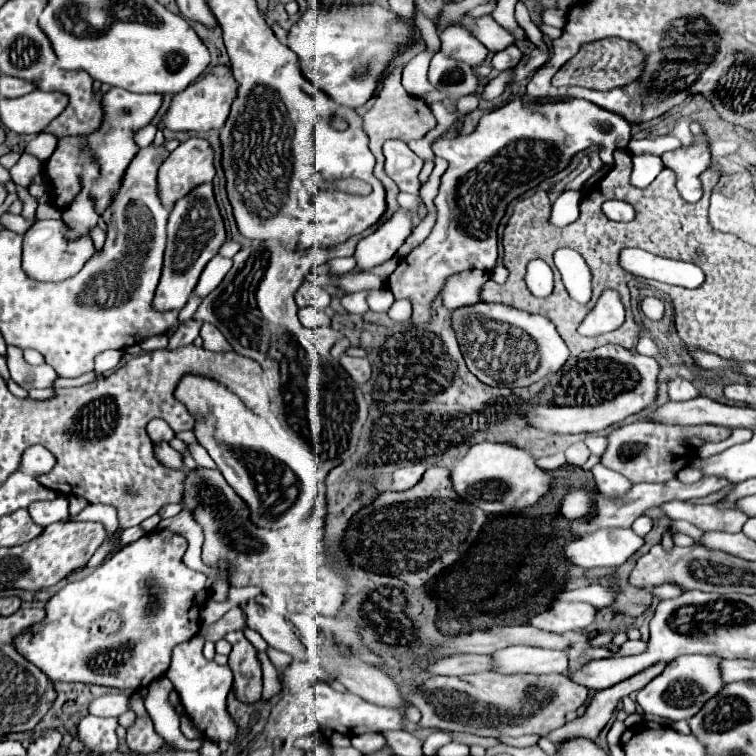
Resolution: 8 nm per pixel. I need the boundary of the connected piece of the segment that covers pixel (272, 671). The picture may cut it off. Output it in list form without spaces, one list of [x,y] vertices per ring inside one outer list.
[[[258,652],[258,658],[262,662],[262,672],[264,672],[264,698],[272,698],[274,694],[278,694],[280,684],[278,684],[278,676],[276,676],[276,668],[274,664],[268,660],[266,652]]]

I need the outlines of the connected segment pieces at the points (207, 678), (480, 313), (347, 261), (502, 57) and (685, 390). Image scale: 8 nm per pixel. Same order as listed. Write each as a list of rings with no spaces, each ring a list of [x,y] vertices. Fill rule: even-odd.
[[[194,636],[188,642],[182,642],[172,650],[172,664],[166,672],[170,682],[174,684],[174,690],[180,696],[180,702],[184,706],[184,714],[190,718],[194,728],[212,742],[232,740],[238,734],[238,724],[230,718],[226,710],[226,696],[232,688],[232,670],[228,666],[220,666],[214,660],[208,662],[202,658],[202,646],[204,638]]]
[[[476,302],[456,308],[452,312],[452,328],[468,370],[488,386],[530,386],[554,374],[570,356],[568,346],[548,318],[506,304]]]
[[[354,257],[334,258],[328,262],[328,268],[330,268],[330,274],[332,276],[342,276],[342,274],[348,274],[356,268],[356,260]]]
[[[508,46],[500,52],[494,54],[492,58],[492,68],[498,70],[498,72],[504,72],[504,70],[510,70],[518,64],[518,60],[522,58],[522,52],[516,48],[516,46]]]
[[[672,378],[668,382],[668,396],[670,400],[692,400],[698,396],[698,390],[684,378]]]

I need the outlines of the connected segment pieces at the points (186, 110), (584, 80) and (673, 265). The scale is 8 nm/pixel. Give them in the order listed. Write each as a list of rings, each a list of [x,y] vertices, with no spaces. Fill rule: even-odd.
[[[216,66],[204,78],[198,78],[192,86],[188,86],[188,90],[172,98],[172,104],[162,116],[158,128],[172,132],[208,132],[212,128],[220,128],[228,118],[228,110],[234,96],[236,80],[232,78],[232,70],[228,66]]]
[[[604,38],[600,42],[584,44],[578,54],[568,60],[552,78],[554,86],[584,86],[594,90],[612,90],[636,80],[644,66],[644,54],[632,42],[620,38]]]
[[[638,248],[623,249],[620,264],[635,276],[670,285],[695,289],[704,282],[704,272],[694,262],[662,258]]]

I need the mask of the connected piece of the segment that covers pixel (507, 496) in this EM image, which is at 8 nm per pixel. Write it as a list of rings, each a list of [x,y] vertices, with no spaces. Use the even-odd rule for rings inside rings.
[[[482,442],[456,462],[450,470],[452,488],[466,502],[482,508],[486,514],[518,512],[536,504],[550,488],[550,474],[534,464],[534,458],[520,448],[508,444]]]

